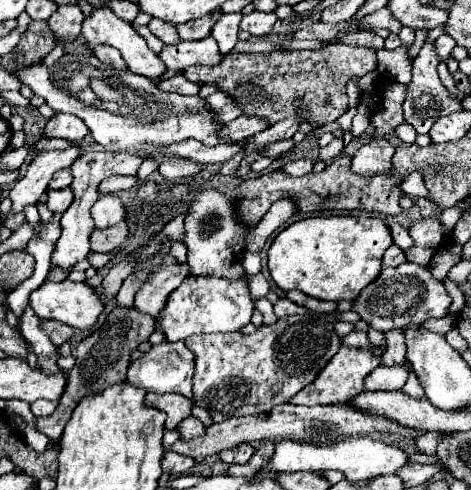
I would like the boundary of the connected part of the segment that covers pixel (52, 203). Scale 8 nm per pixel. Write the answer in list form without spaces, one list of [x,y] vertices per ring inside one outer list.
[[[69,187],[63,189],[63,191],[49,191],[47,193],[47,201],[45,201],[45,205],[51,211],[59,211],[59,213],[69,209],[71,203],[73,203],[73,191]]]

